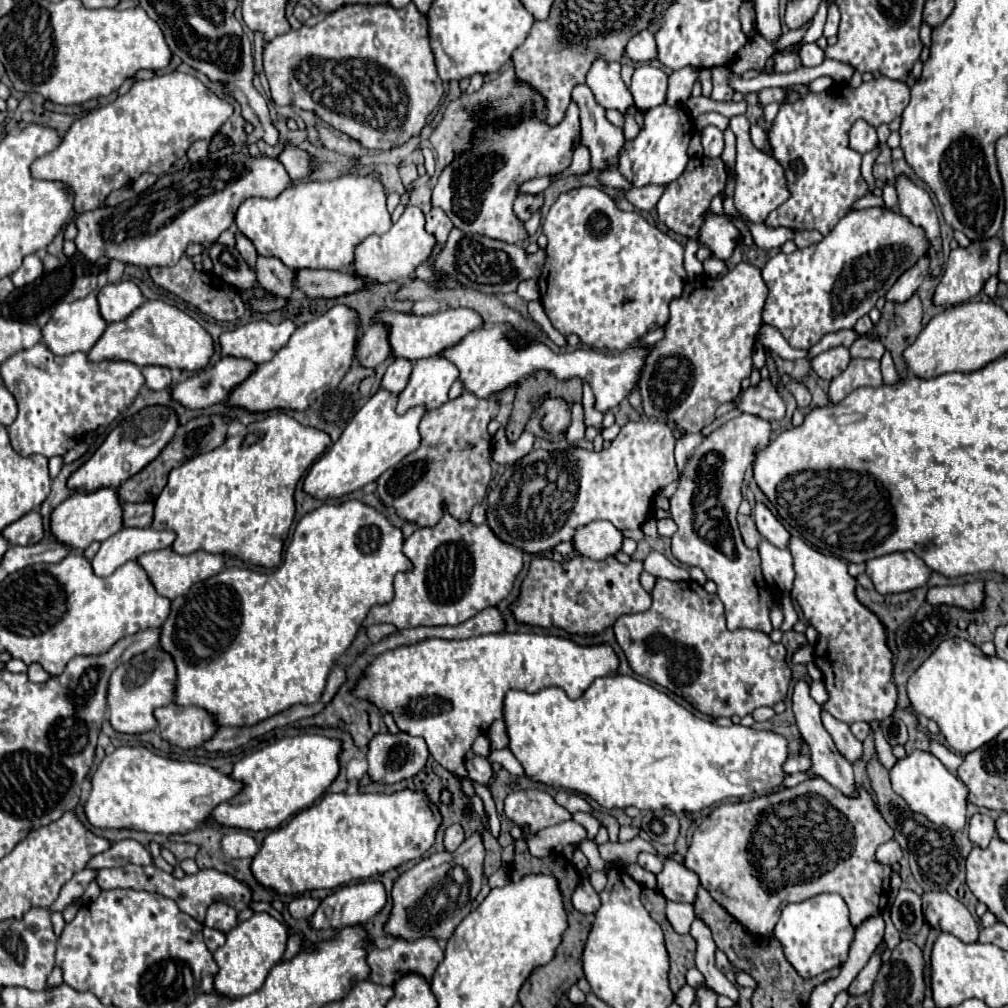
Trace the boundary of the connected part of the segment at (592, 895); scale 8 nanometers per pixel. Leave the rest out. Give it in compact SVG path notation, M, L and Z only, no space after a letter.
M581 880L579 888L575 888L573 892L573 906L575 910L583 912L583 914L593 914L599 908L599 894L593 890L593 886L587 880Z

